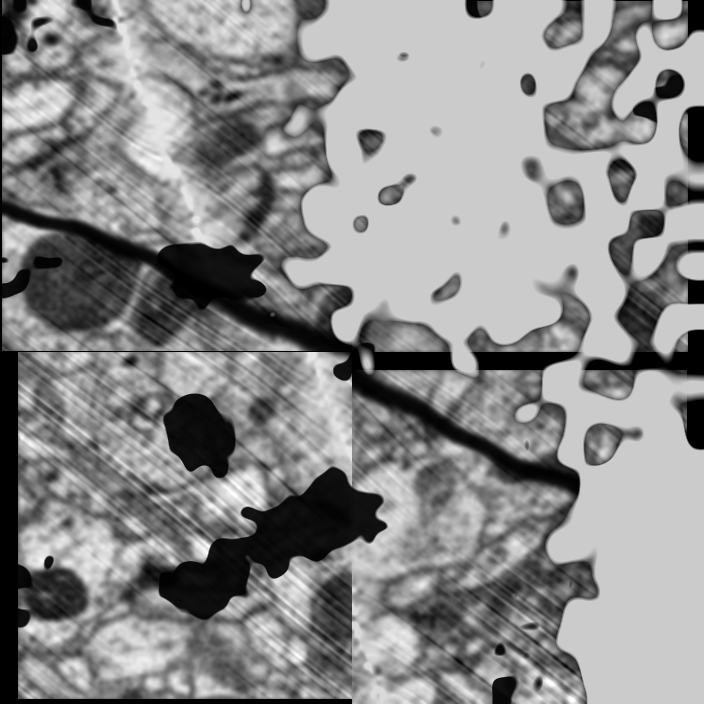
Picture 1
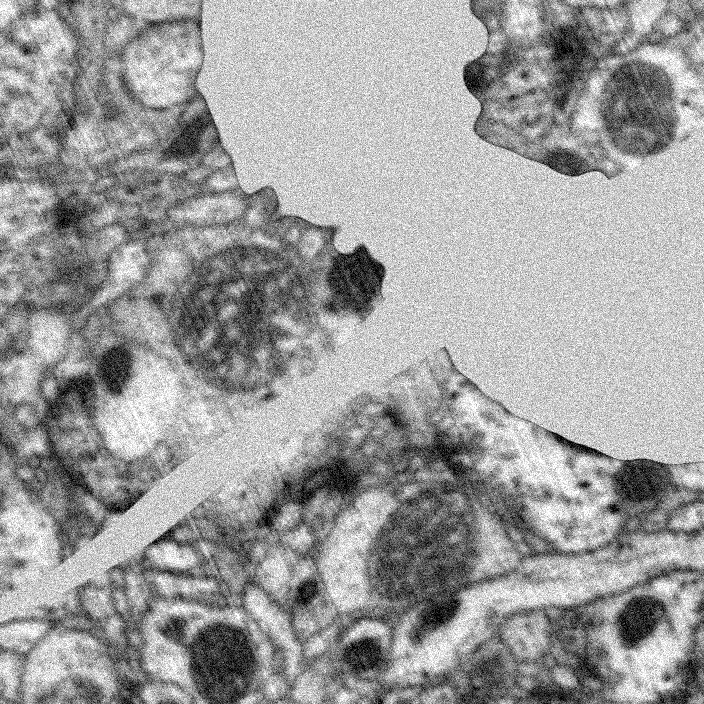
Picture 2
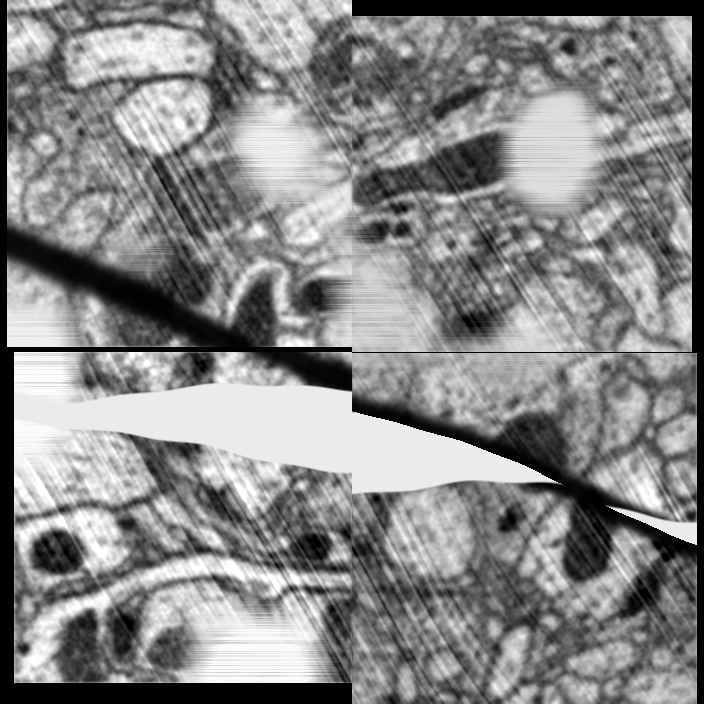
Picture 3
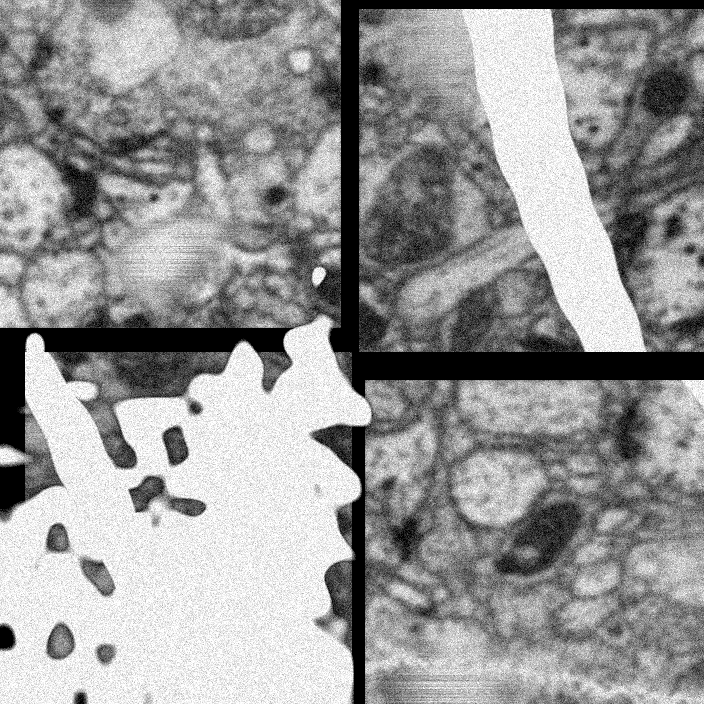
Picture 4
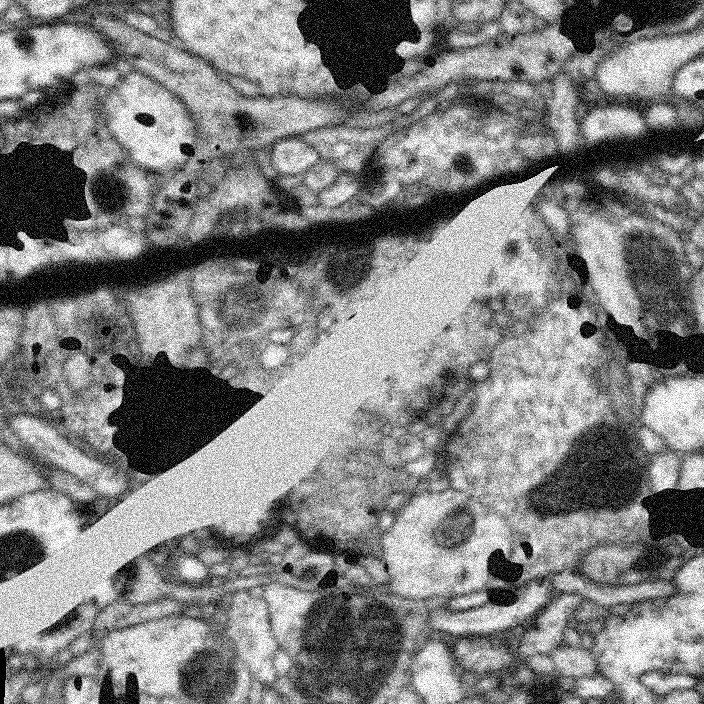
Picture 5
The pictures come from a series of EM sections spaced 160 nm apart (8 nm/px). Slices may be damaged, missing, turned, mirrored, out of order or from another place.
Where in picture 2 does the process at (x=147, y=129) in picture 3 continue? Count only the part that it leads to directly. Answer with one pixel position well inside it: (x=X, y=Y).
(x=163, y=69)

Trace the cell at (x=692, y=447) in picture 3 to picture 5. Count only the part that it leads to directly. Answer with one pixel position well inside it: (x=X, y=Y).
(x=698, y=476)

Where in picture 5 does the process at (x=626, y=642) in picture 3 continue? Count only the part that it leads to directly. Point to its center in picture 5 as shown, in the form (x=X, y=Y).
(x=576, y=663)

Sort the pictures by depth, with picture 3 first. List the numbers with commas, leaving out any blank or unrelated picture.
3, 5, 1, 4, 2

